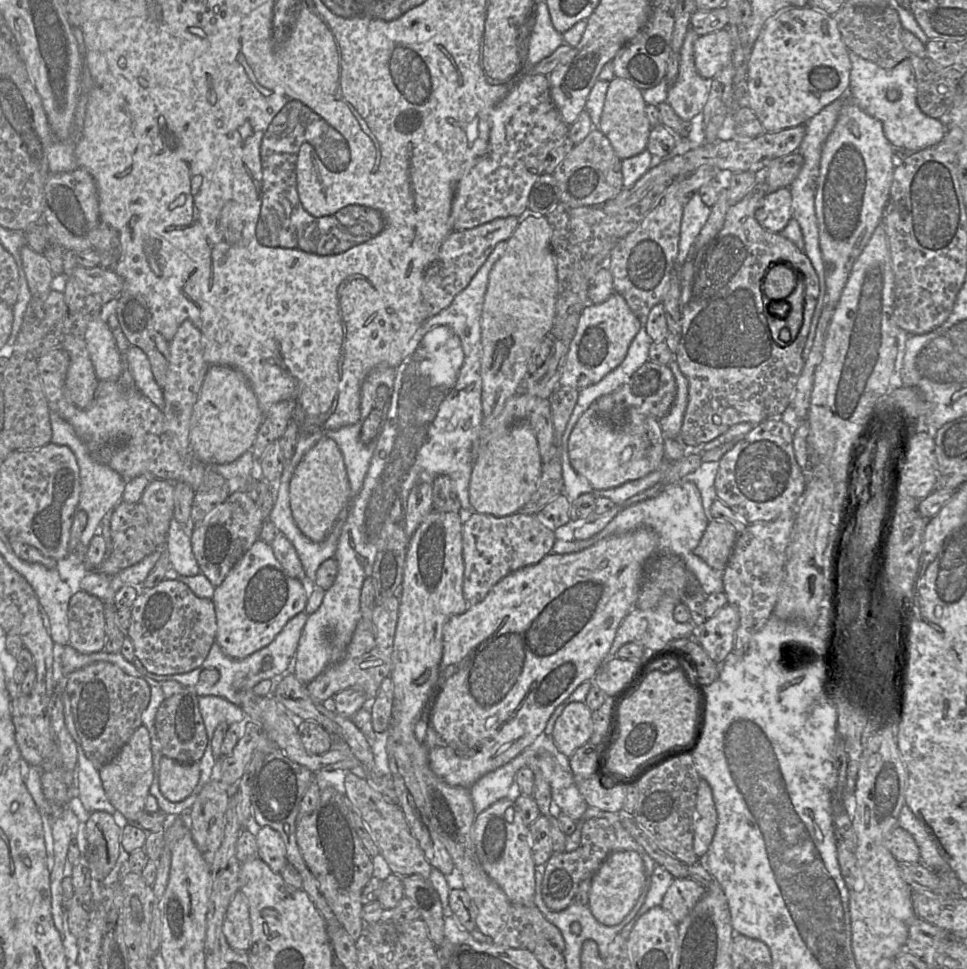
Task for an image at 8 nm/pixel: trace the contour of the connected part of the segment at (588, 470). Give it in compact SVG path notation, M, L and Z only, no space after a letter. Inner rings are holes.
M595 402L581 415L577 423L575 424L569 440L568 440L568 455L569 460L574 468L574 470L584 477L588 484L591 487L599 487L599 488L607 488L616 486L618 484L628 483L633 480L641 479L648 475L649 473L655 471L665 460L665 453L664 453L664 434L662 433L662 429L659 423L659 419L655 418L654 416L649 416L645 414L641 414L639 412L629 412L623 421L617 422L614 421L601 413L595 411Z

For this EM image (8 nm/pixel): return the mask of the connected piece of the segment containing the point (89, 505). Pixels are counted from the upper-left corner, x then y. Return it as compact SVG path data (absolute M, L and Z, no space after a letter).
M50 411L49 418L52 430L51 442L56 445L67 446L77 460L81 490L76 511L82 510L87 514L87 525L81 535L82 544L79 546L75 545L75 549L72 549L72 537L70 534L68 555L75 555L81 561L87 561L87 549L90 541L96 534L98 534L99 525L105 514L111 512L114 507L122 501L126 481L116 471L106 465L95 462L90 457L84 442L80 439L74 428L68 422L63 420L53 411Z

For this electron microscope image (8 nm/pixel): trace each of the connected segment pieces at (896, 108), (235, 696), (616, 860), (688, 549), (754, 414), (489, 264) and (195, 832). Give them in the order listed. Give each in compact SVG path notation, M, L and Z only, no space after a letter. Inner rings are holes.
M849 51L849 58L851 70L847 95L862 111L882 123L885 137L896 150L916 152L935 145L943 139L947 131L946 126L940 119L924 114L917 104L917 84L910 58L904 59L891 69L883 69L851 51ZM888 89L896 89L899 92L899 98L895 101L889 101L886 98Z
M301 612L291 618L275 639L266 647L254 652L243 659L233 659L227 656L217 642L213 643L209 654L203 664L187 673L172 674L172 675L158 675L149 672L140 660L134 658L132 664L135 668L146 677L149 677L157 682L174 680L181 683L184 687L191 687L195 690L197 695L214 695L227 699L231 703L240 706L239 691L252 690L253 687L262 680L280 678L285 673L293 673L293 663L298 648L299 640L306 624L308 614ZM206 669L216 669L220 673L219 680L215 684L207 684L201 681L200 674Z
M630 850L612 852L592 876L587 905L598 922L606 926L615 926L637 903L644 882L644 864L637 852Z
M678 481L661 491L657 496L622 508L599 533L585 540L556 540L551 553L569 554L584 550L609 536L635 530L640 527L652 529L659 537L659 553L673 553L682 558L688 569L698 579L707 595L723 591L724 571L715 570L695 554L695 549L707 528L707 516L700 491L691 481Z
M758 180L758 182L749 190L749 192L736 204L731 205L728 209L725 217L725 223L721 231L707 244L699 249L694 249L692 245L686 261L684 262L684 268L680 275L680 290L681 290L681 337L677 350L674 353L673 360L677 362L677 365L681 373L688 380L688 402L684 412L682 426L679 434L680 442L688 449L698 449L703 444L712 441L716 437L726 432L731 426L742 423L752 422L754 424L760 424L769 419L777 419L783 414L786 408L790 405L794 390L805 364L805 359L802 357L802 352L805 347L807 337L810 331L813 314L818 302L820 293L820 285L818 275L804 251L800 250L792 241L781 235L781 233L773 233L763 228L755 218L755 212L762 201L762 199L770 193L770 189L764 180ZM776 264L785 264L793 268L798 278L801 278L804 282L804 310L803 310L803 323L800 328L797 337L793 342L786 345L778 334L774 325L774 309L776 309L776 302L769 300L763 292L763 281L767 273Z
M501 242L498 243L491 254L488 256L484 264L479 268L477 273L474 275L468 286L458 293L453 299L452 303L444 310L442 310L437 315L427 319L423 325L419 328L421 329L421 338L418 345L424 345L422 340L430 332L431 329L442 326L442 342L446 340L447 337L455 338L456 342L459 344L461 340L457 333L469 333L468 338L470 338L471 344L477 347L477 354L480 350L479 348L479 331L481 333L481 318L483 305L485 301L486 292L488 289L489 274L495 263L502 257L504 250L501 250ZM446 326L457 326L457 330L452 330Z
M209 781L198 794L192 807L180 815L208 865L213 862L224 832L224 817L229 804L227 788Z

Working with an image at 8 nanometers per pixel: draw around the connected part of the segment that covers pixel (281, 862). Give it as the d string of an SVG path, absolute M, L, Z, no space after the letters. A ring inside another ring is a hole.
M269 826L262 827L256 835L258 858L274 873L280 873L287 863L286 848L280 834Z

